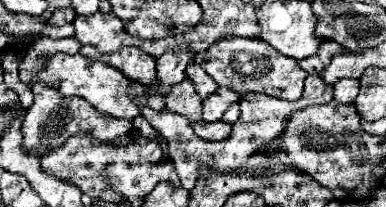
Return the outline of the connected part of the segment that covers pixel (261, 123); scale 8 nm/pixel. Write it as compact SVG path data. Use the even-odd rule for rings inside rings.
M308 75L306 77L306 85L304 85L304 95L300 101L282 101L264 93L248 93L240 99L240 107L242 107L242 115L240 119L232 125L232 139L224 139L224 143L208 143L202 141L190 127L188 119L184 119L182 115L170 111L170 109L162 109L162 111L154 111L148 107L148 93L144 95L134 95L128 93L132 97L132 101L140 107L142 115L148 119L148 123L162 135L162 139L168 143L168 155L176 167L176 173L180 175L180 181L184 187L194 187L196 181L200 179L200 167L198 165L208 165L210 171L216 173L238 173L244 165L246 159L256 153L256 147L260 147L260 143L264 143L264 139L274 139L276 135L280 135L288 123L288 119L292 117L292 113L306 109L308 105L324 105L330 103L334 99L332 95L332 87L328 87L320 75Z

